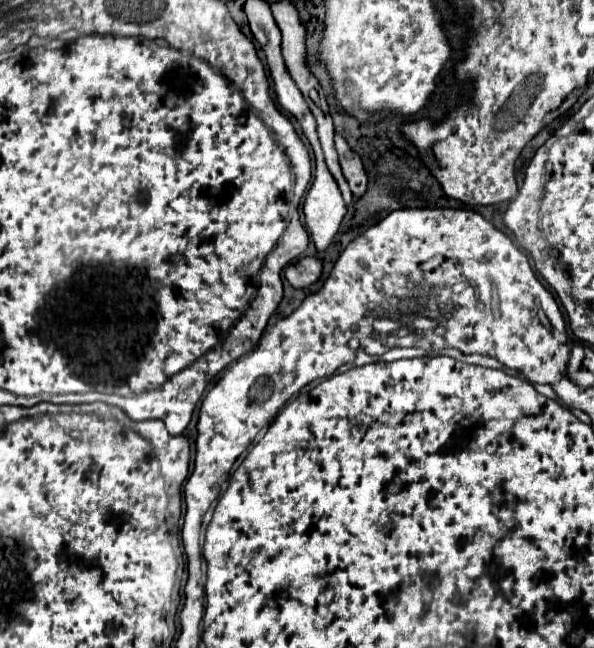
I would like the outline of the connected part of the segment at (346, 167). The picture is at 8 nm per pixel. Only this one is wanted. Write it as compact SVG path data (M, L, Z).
M336 133L336 151L338 151L338 155L340 155L342 173L344 173L346 181L348 181L354 197L362 197L364 191L366 191L366 183L368 183L364 165L362 165L362 159L358 157L358 153L354 153L354 151L348 147L346 139L344 139L340 133Z

